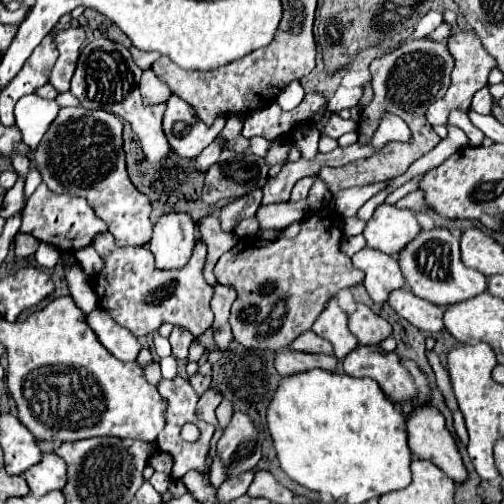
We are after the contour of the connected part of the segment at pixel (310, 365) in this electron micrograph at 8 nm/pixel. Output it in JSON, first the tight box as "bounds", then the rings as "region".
{"bounds":[275,349,337,375],"region":[[[281,349],[275,355],[275,369],[279,375],[293,375],[305,369],[315,369],[315,367],[325,367],[333,371],[337,361],[329,355],[313,355],[313,353],[303,353],[303,351],[293,351],[293,349]]]}

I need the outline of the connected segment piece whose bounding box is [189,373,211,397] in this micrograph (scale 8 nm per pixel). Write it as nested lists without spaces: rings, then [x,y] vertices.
[[[195,373],[189,381],[191,381],[191,387],[195,389],[195,393],[201,397],[201,395],[209,389],[209,381],[211,381],[211,379],[209,379],[209,377],[201,377],[199,373]]]

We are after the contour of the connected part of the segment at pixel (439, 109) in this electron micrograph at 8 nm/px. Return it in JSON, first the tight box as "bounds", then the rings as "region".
{"bounds":[427,31,497,125],"region":[[[461,31],[461,33],[451,35],[447,41],[447,47],[449,47],[449,53],[455,57],[455,69],[451,73],[451,85],[449,85],[445,97],[431,103],[427,109],[427,121],[431,125],[445,125],[445,121],[453,109],[469,111],[473,95],[487,85],[487,75],[497,65],[493,61],[493,57],[489,57],[489,53],[485,53],[481,41],[477,41],[477,35],[473,31]]]}

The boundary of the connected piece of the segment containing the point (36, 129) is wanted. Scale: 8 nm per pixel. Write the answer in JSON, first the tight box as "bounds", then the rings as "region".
{"bounds":[15,93,59,147],"region":[[[35,93],[25,95],[15,105],[15,123],[23,133],[23,141],[29,147],[37,147],[37,141],[49,129],[53,117],[57,117],[59,105],[51,99],[43,99]]]}

